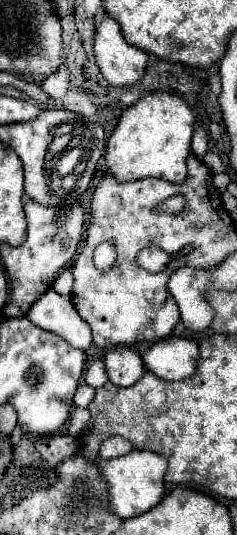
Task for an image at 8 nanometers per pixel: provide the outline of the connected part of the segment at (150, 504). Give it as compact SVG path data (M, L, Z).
M134 450L126 456L120 458L110 458L110 460L98 460L98 468L102 468L104 478L110 484L110 508L116 512L120 518L132 518L138 514L148 512L154 508L162 496L164 496L164 476L168 462L164 456L150 452L150 450Z

